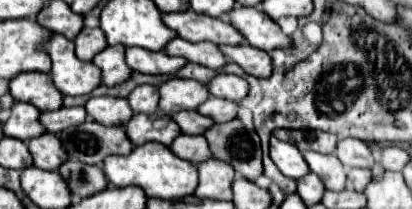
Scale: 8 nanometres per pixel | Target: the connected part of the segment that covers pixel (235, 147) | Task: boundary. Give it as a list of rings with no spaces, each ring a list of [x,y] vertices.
[[[232,119],[228,123],[214,125],[204,135],[216,159],[234,165],[240,177],[256,181],[264,167],[262,167],[262,151],[260,151],[260,137],[254,129],[242,125],[240,119]]]

